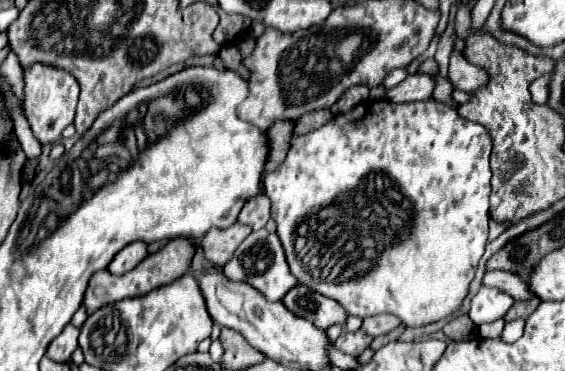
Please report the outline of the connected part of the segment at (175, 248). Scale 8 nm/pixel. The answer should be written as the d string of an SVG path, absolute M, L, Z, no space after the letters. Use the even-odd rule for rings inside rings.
M178 237L178 239L172 239L166 247L162 247L160 251L148 255L140 265L136 265L130 273L126 275L112 275L110 271L98 271L90 283L88 283L88 289L84 293L84 301L82 305L86 307L88 315L92 315L94 311L98 311L100 307L104 305L110 305L110 303L116 303L116 301L122 301L122 299L130 299L130 297L140 297L140 295L146 295L150 289L156 289L156 287L162 287L162 285L168 285L170 281L178 279L182 273L186 273L190 269L190 257L194 255L194 239L188 239L188 237Z

